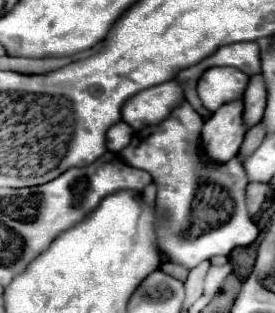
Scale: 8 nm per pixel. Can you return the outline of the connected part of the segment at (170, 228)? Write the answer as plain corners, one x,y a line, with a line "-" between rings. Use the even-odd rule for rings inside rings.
183,103
183,107
177,107
173,115
169,115
163,123
149,127
147,131
139,131
127,149
123,149
119,155
123,161
131,163
131,167
149,171
153,177
153,183
157,185
157,201
155,211
159,215
157,221
157,243
159,249
165,253
165,257
173,263
179,263
187,269
199,265
201,261
213,257
213,255
229,255
235,247
247,247
251,245
259,229
247,215
245,207
245,187
247,187
247,175
243,171
243,165
237,157
227,161
225,165
217,165
207,161
201,153
201,125
203,117
193,111
189,103
-
211,181
211,183
223,183
221,187
229,193
233,199
233,211
229,219
223,223
223,227
213,229
213,233
203,233
203,237
183,237
183,231
191,225
191,203
199,189
199,183

